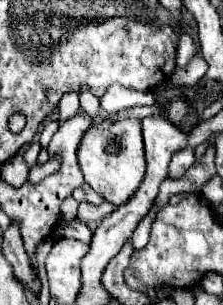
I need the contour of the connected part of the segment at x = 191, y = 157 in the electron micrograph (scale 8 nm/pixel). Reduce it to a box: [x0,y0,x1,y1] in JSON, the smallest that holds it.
[169,147,195,177]

